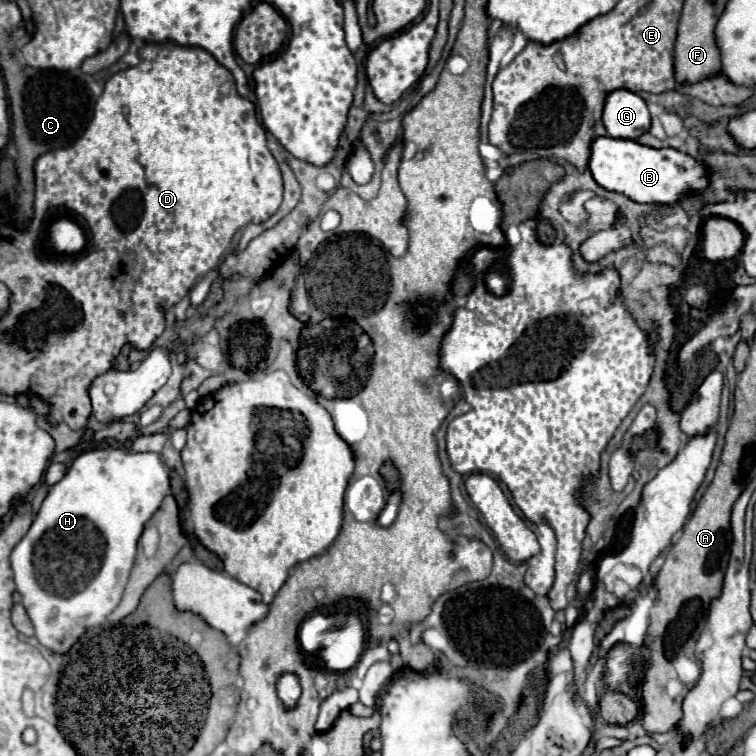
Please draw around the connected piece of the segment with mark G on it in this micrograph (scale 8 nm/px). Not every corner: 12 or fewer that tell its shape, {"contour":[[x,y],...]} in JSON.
{"contour":[[628,90],[606,98],[612,138],[638,140],[650,128],[646,102]]}

